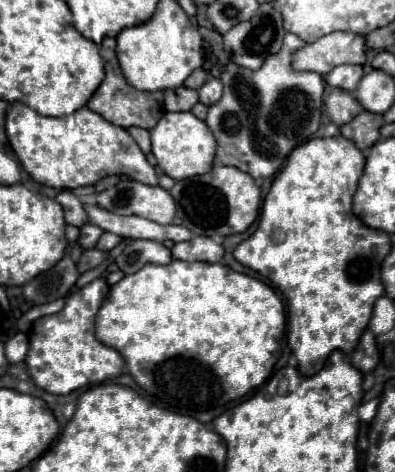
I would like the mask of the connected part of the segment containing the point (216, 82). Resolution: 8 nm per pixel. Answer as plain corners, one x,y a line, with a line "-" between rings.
209,78
199,90
199,102
203,102
205,106
211,106
215,104
219,98
221,98
221,92
223,92
223,86
221,86
221,80
219,78

